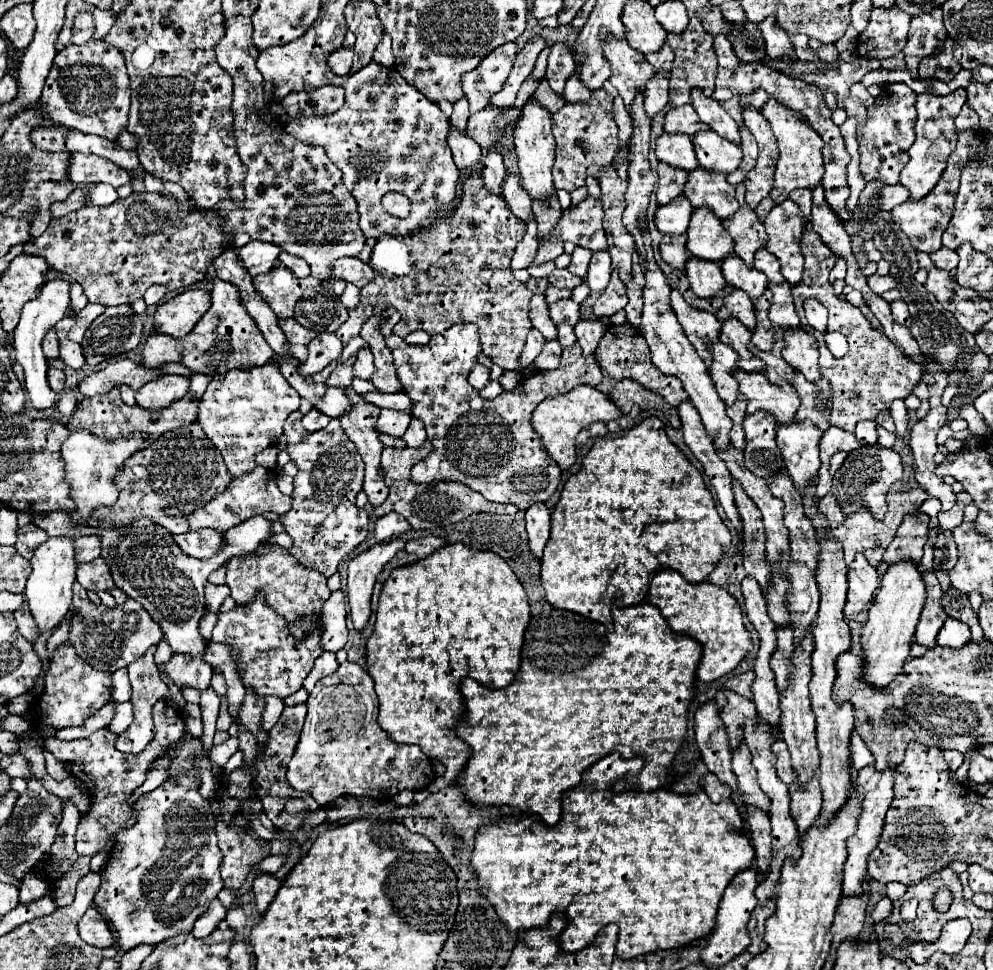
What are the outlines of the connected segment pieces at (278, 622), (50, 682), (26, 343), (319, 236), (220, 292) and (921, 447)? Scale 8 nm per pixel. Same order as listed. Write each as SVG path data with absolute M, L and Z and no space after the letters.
M258 594L252 602L236 606L234 610L220 614L218 624L212 632L212 642L232 646L232 658L236 662L236 670L242 678L242 684L258 696L278 696L286 698L302 688L302 680L312 670L314 660L324 652L320 644L322 636L322 612L316 614L316 626L308 630L308 638L294 640L288 630L288 622L284 616L276 614L266 602L264 594Z
M68 640L62 642L50 654L50 666L48 666L44 680L46 680L46 692L40 696L40 702L32 710L32 722L34 724L38 724L38 722L50 724L56 730L60 730L64 726L78 726L90 714L100 710L110 698L112 674L94 670L88 662L78 658L74 646Z
M50 280L42 286L40 294L36 300L30 300L28 304L24 304L22 308L22 318L18 328L14 330L14 354L16 354L16 362L22 364L24 368L25 390L32 406L36 410L46 410L52 408L56 404L56 392L50 390L48 380L46 380L46 358L42 354L42 338L44 334L58 322L64 318L64 312L68 310L70 304L70 284L66 280Z
M234 16L224 22L226 34L216 46L216 60L218 64L232 76L234 80L234 122L236 122L236 142L238 142L238 154L242 162L248 166L246 176L246 200L244 206L238 202L218 202L216 210L222 212L226 218L224 230L228 234L234 234L234 248L242 248L244 244L252 240L270 242L280 246L284 252L304 258L308 266L312 268L312 276L318 280L324 280L330 276L330 264L344 256L358 256L364 246L364 234L358 226L358 210L356 200L342 184L340 170L328 162L328 156L324 148L320 146L308 146L296 138L292 138L288 132L282 130L280 122L274 122L270 118L266 104L264 104L264 86L262 86L262 74L256 68L258 50L252 46L252 20L246 16Z
M220 278L212 284L212 306L210 310L200 318L200 322L194 326L192 332L188 332L184 338L170 338L170 336L156 336L148 338L148 350L142 352L142 358L152 358L152 368L158 368L166 362L200 362L200 370L208 376L222 376L232 368L248 370L254 366L264 366L272 356L272 348L264 340L262 332L258 330L256 322L248 316L240 302L238 288L230 282L224 282Z
M926 358L926 366L928 366L928 370L932 372L932 376L934 376L934 384L930 386L930 412L928 412L928 416L926 418L922 418L918 424L914 424L914 428L912 428L912 432L910 432L910 448L912 448L912 454L914 454L914 478L916 478L916 482L930 494L930 496L934 496L934 498L938 498L940 502L942 502L942 510L948 510L948 508L952 508L954 504L956 504L956 494L952 492L952 486L950 484L946 484L940 476L936 476L936 462L934 462L934 456L938 454L938 444L936 444L936 434L938 434L938 430L944 426L944 414L946 414L946 408L942 406L942 402L940 402L940 396L942 396L942 392L944 392L944 388L946 388L946 384L948 384L948 376L950 374L944 374L944 372L940 372L940 366L934 362L934 360L930 360L930 358Z

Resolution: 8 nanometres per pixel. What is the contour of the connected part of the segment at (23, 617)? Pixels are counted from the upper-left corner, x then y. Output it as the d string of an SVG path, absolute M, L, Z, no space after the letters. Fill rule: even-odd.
M26 602L14 612L14 618L16 618L16 622L18 622L18 630L20 630L20 634L22 634L26 640L36 642L36 638L38 638L38 630L36 630L36 622L34 622L34 618L32 618L32 614L30 614Z

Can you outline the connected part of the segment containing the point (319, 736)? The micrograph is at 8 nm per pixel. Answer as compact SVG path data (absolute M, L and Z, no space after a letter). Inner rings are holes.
M344 662L334 674L316 682L316 688L308 696L306 706L308 714L304 722L304 732L288 764L286 778L294 790L308 792L322 808L334 802L338 796L378 798L378 794L384 794L386 798L394 798L394 794L402 790L418 792L434 782L436 774L430 758L418 746L392 742L378 726L378 696L374 692L374 680L356 662Z

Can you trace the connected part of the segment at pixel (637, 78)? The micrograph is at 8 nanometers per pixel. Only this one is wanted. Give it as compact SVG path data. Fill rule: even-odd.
M602 30L600 40L604 46L604 56L612 66L610 82L616 86L626 108L630 110L636 92L646 88L646 82L656 74L656 70L650 66L644 54L632 50L626 40L616 40L608 30Z

